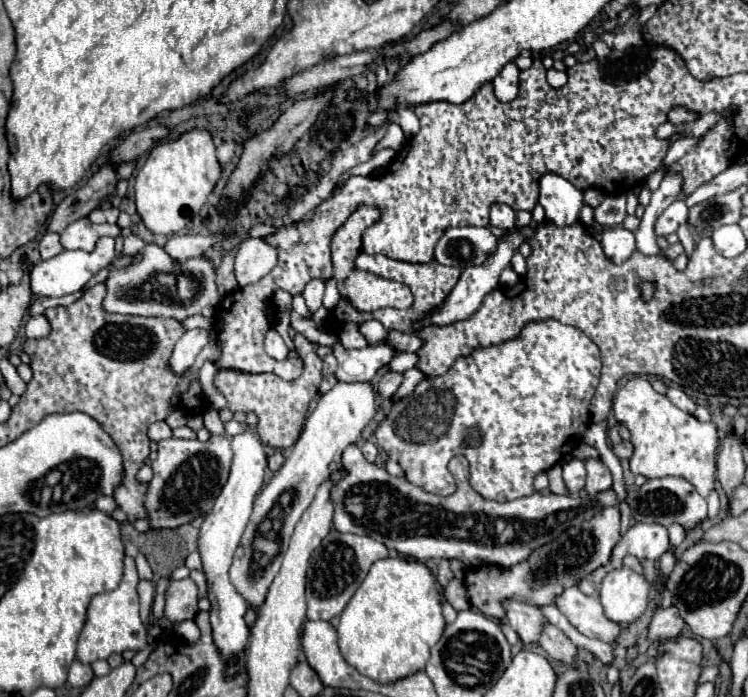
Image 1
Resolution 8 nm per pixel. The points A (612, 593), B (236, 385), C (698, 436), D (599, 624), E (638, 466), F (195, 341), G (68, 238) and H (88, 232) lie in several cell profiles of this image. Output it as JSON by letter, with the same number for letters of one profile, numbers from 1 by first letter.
{"A":1,"B":2,"C":3,"D":4,"E":3,"F":5,"G":6,"H":6}

